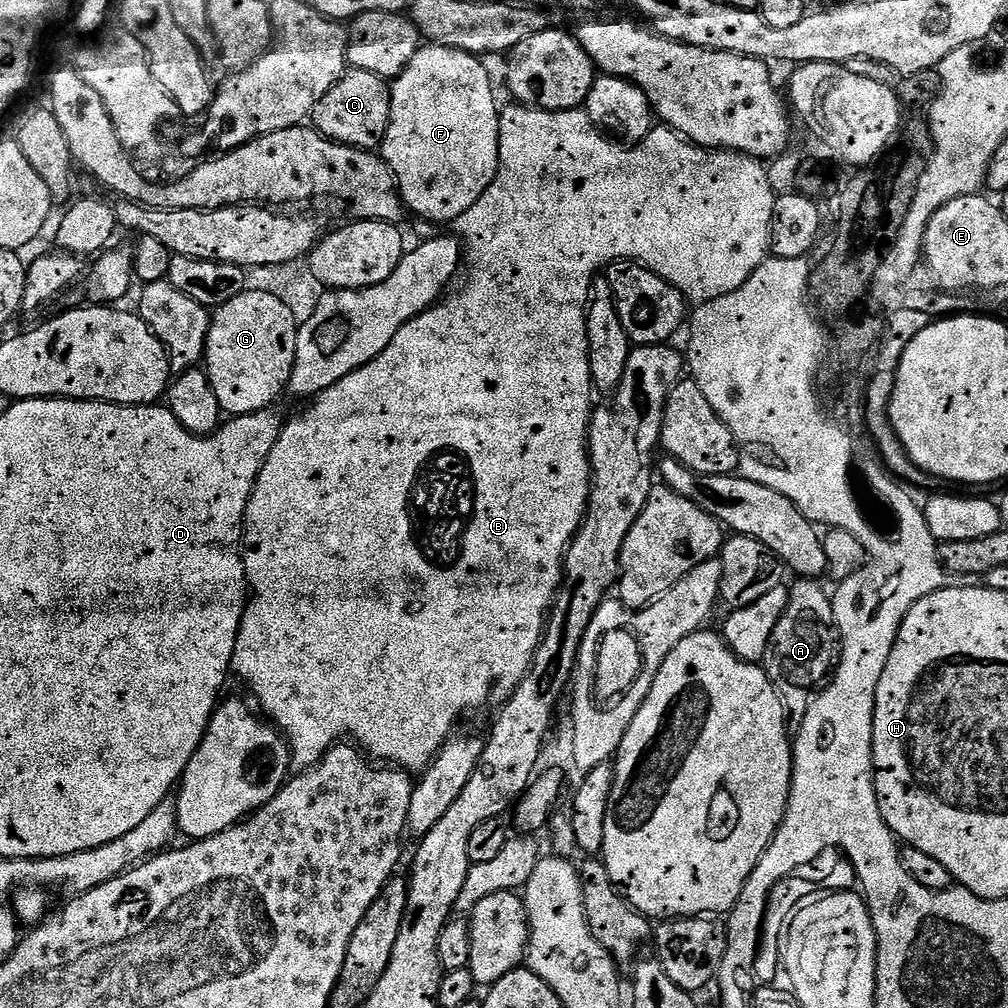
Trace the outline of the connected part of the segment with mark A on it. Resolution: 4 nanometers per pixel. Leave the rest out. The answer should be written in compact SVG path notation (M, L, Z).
M800 578L788 589L788 605L778 618L778 626L774 626L774 634L770 634L770 646L762 661L764 672L770 678L774 690L779 694L784 711L784 725L789 737L795 738L804 725L806 710L810 710L814 697L827 685L838 663L840 650L840 629L836 627L832 596L824 593L824 588L812 578Z

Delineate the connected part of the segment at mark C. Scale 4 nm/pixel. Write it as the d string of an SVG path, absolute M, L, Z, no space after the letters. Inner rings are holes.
M352 68L329 90L326 98L318 102L310 117L311 127L321 132L327 140L345 144L351 148L376 150L383 145L386 130L390 126L392 90L389 81L378 74Z

